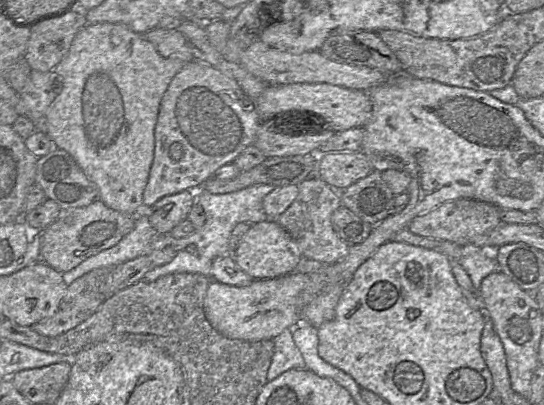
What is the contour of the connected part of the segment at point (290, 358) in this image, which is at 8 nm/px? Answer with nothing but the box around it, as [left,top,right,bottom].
[267,328,305,381]

